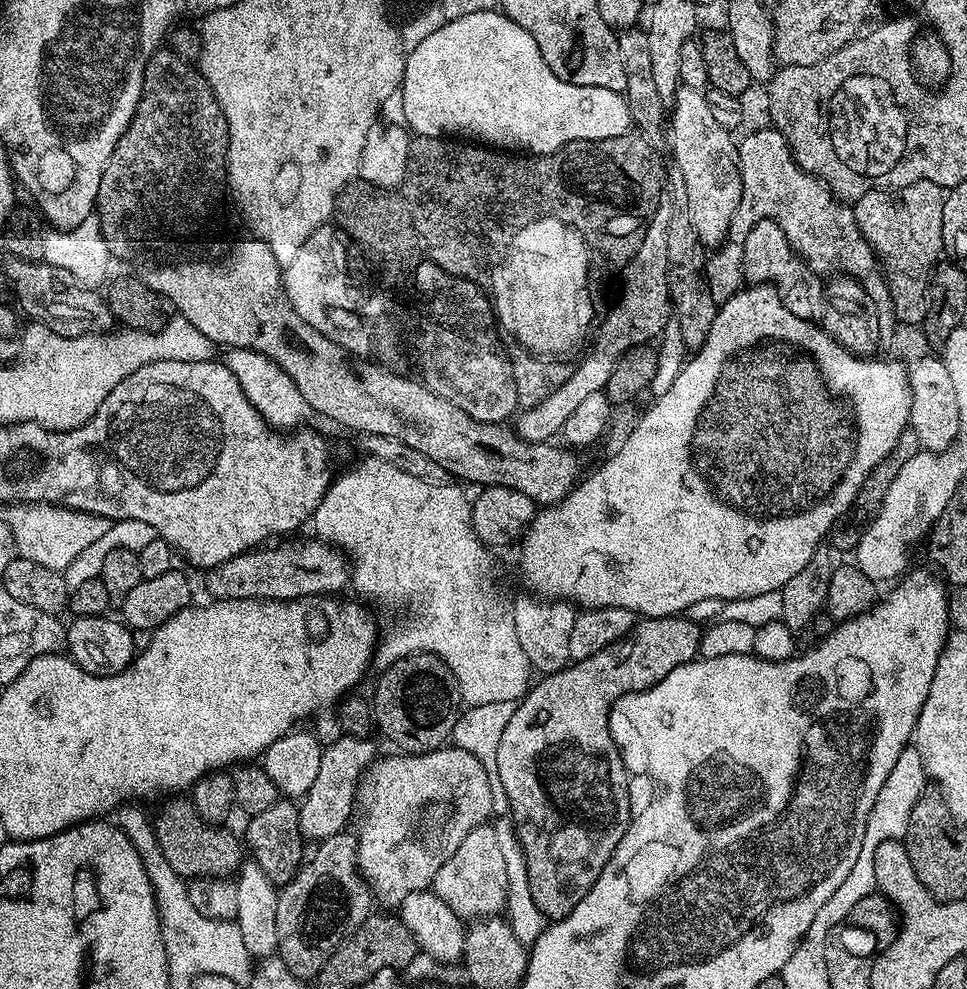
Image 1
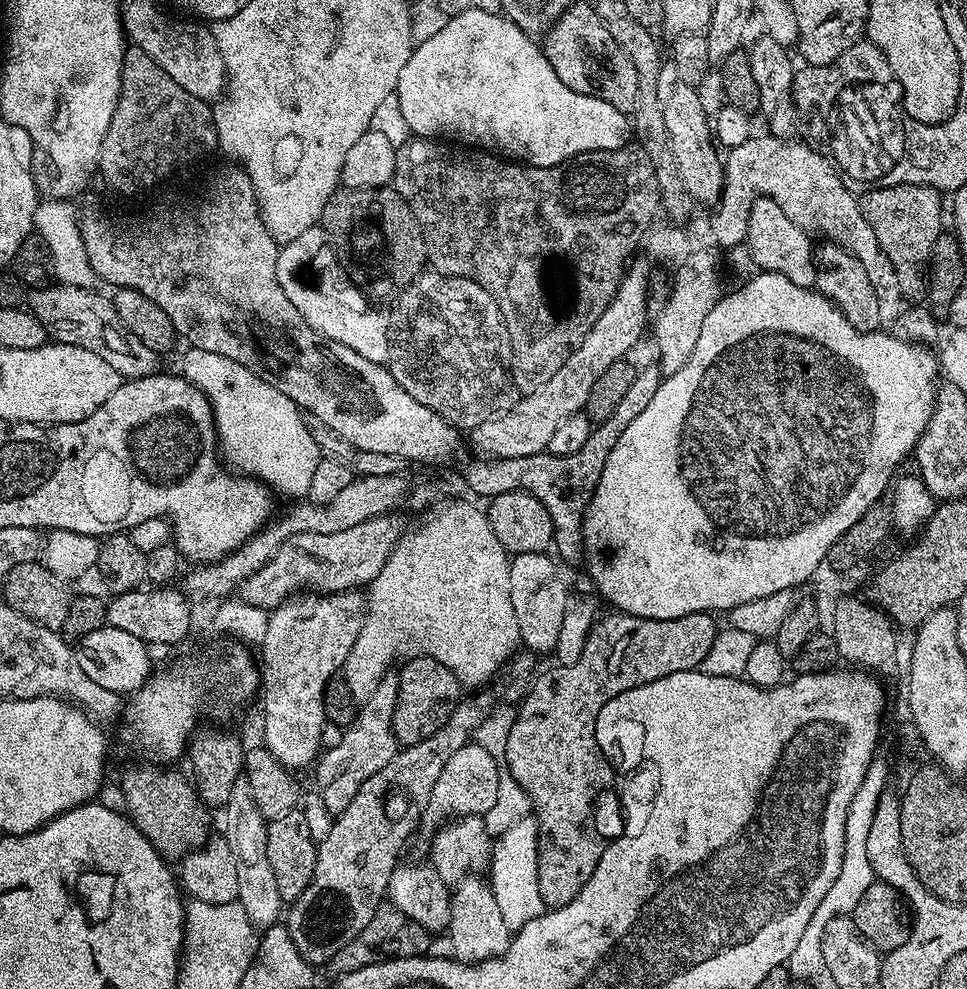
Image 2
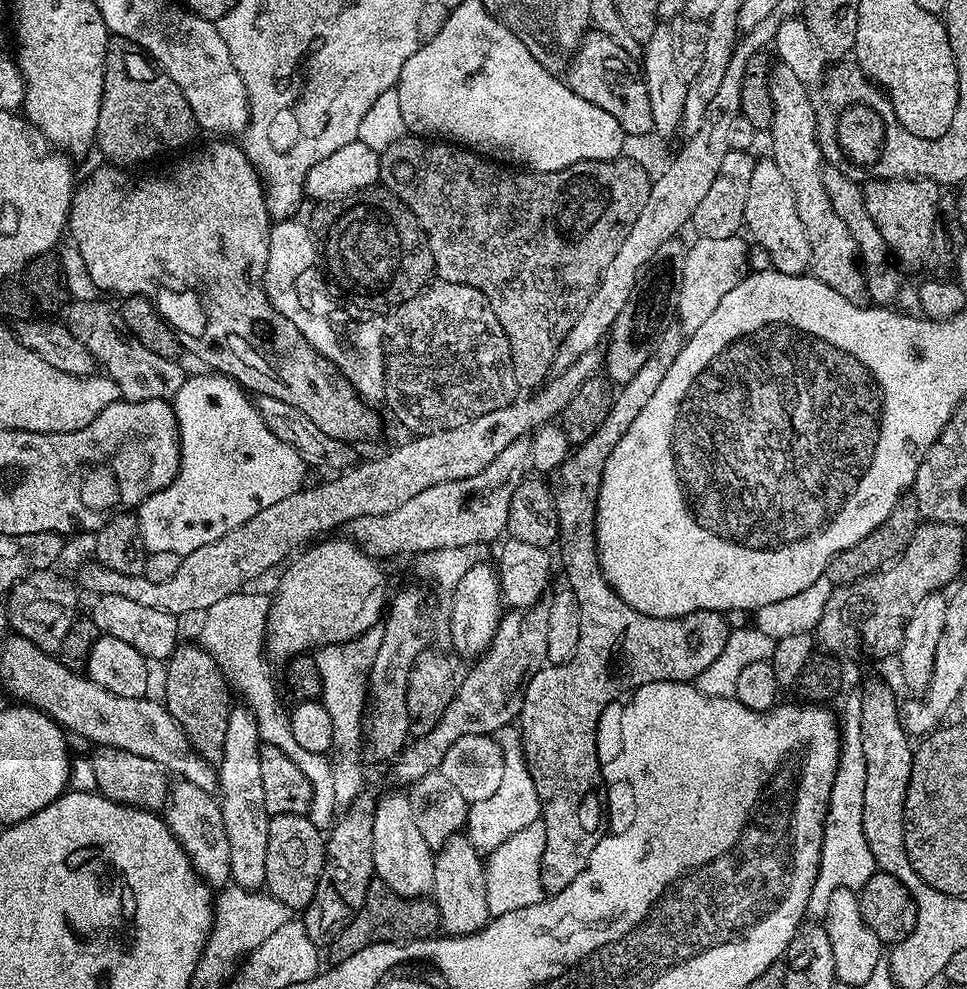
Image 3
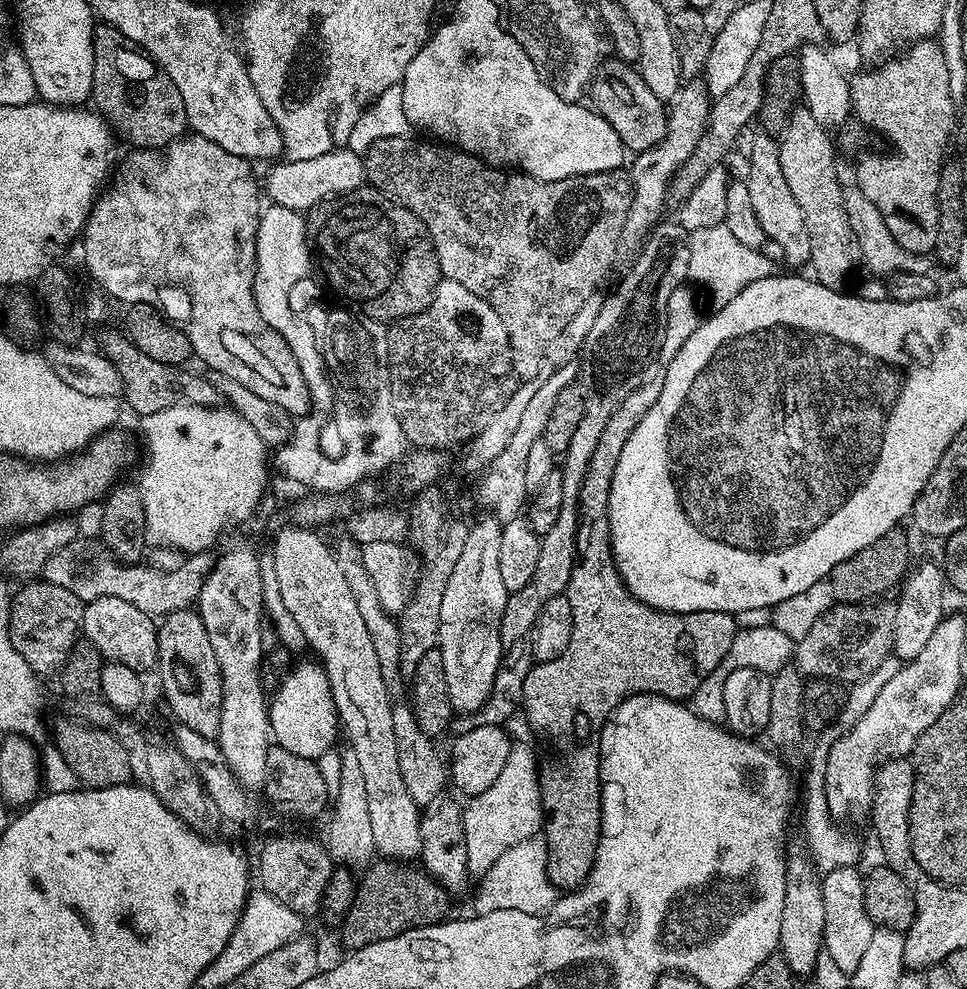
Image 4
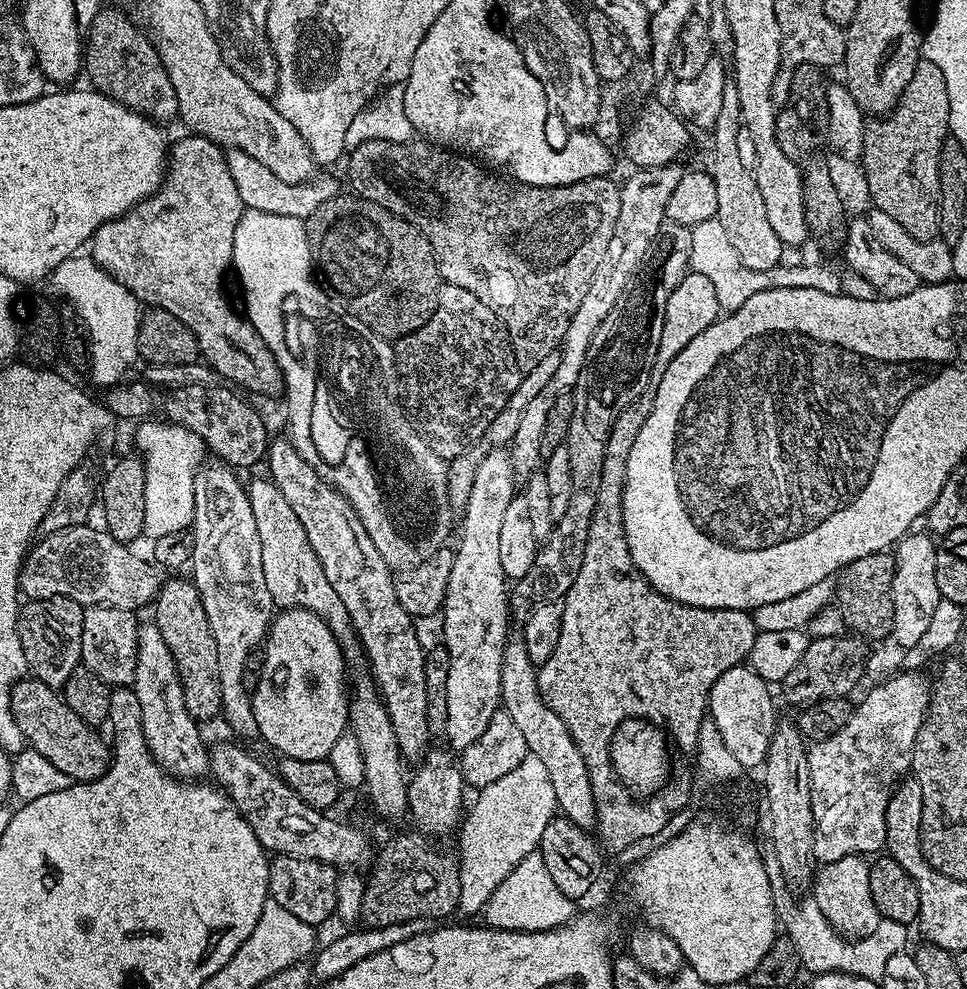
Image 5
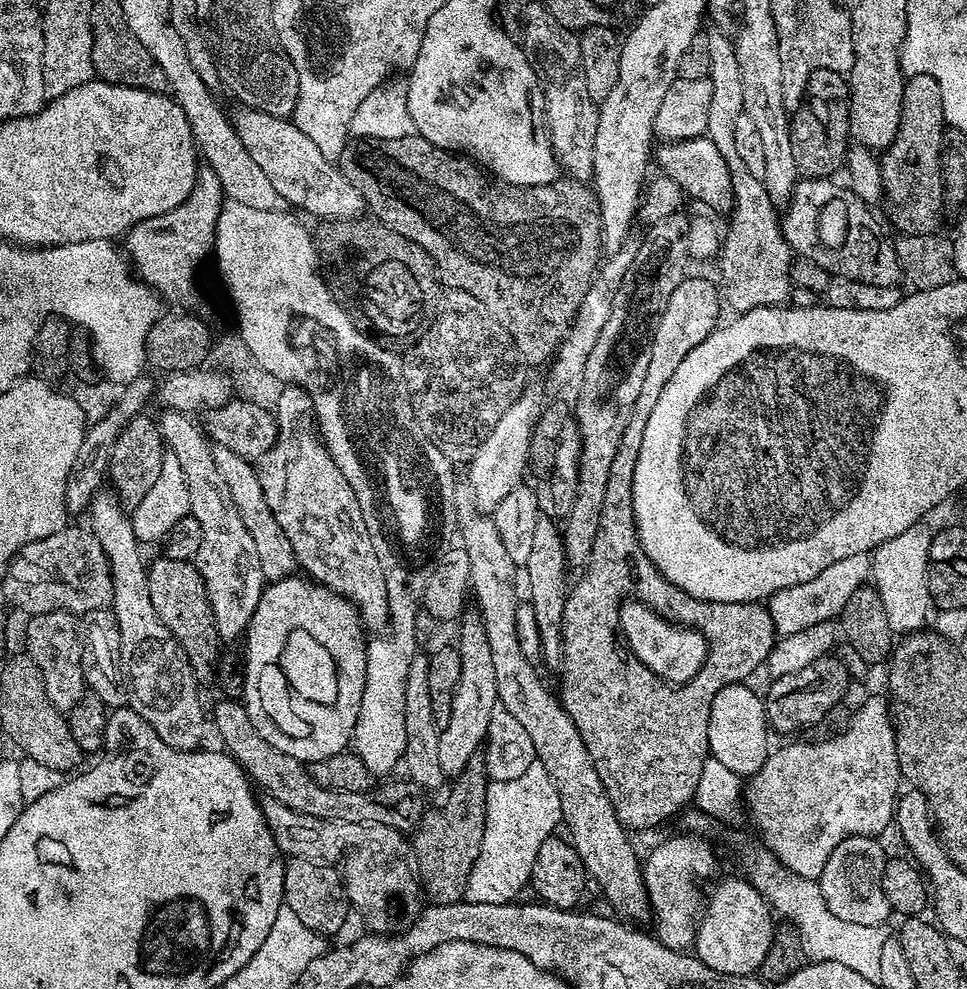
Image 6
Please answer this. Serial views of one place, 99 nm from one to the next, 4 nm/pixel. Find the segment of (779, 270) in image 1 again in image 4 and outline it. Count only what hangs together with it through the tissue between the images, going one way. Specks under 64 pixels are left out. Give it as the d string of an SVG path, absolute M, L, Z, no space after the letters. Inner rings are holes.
M757 131L754 150L746 157L748 177L746 183L750 190L750 203L767 239L774 241L779 255L788 264L804 264L810 261L810 234L806 234L806 218L802 218L802 206L794 202L790 186L782 174L779 143L769 133Z

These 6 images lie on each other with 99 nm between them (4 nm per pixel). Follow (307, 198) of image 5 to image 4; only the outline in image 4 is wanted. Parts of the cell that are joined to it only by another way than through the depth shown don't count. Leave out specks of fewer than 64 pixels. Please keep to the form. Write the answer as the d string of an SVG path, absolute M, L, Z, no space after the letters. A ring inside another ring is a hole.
M347 146L330 150L326 154L318 154L318 158L276 162L271 165L268 177L263 177L262 188L273 205L277 208L293 208L295 212L304 214L309 210L338 196L353 192L365 183L364 158L361 153L352 151Z

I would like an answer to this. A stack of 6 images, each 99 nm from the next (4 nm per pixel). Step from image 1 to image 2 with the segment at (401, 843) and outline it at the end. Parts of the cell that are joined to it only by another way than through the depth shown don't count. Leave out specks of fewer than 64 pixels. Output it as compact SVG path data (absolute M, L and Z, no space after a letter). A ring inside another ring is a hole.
M474 742L462 746L462 750L458 750L458 754L454 754L454 758L450 758L450 762L446 762L446 766L440 771L438 782L428 799L426 820L428 816L430 823L440 826L449 818L483 816L502 795L500 772L502 776L501 765L496 764L494 758L490 758L486 750L482 750L482 746Z

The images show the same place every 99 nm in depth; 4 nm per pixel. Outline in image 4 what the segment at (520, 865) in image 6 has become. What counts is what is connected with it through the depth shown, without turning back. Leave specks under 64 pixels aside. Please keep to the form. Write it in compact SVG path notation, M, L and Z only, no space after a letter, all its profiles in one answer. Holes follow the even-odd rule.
M513 743L498 779L487 790L482 790L482 794L471 797L468 805L463 805L469 877L481 878L506 850L541 831L544 807L540 797L540 773L541 769L536 768L535 750L528 744Z

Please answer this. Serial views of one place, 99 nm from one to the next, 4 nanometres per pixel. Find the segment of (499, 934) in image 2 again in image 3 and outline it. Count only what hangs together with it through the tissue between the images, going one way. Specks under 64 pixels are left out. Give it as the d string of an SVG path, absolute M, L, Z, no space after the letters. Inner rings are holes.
M467 835L450 836L435 853L434 886L430 896L436 901L441 929L449 936L469 936L479 932L490 919L487 906L485 861Z

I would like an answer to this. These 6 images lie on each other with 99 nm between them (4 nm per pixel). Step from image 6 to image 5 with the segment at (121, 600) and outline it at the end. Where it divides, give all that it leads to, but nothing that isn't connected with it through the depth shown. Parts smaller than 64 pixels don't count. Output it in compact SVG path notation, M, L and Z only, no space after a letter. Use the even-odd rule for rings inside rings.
M155 622L141 623L136 630L136 679L134 681L134 691L142 714L142 730L148 743L148 751L152 753L152 757L164 767L165 772L169 772L174 777L207 777L210 772L209 745L204 745L204 740L200 737L201 725L190 715L186 708L186 694L182 690L176 659L174 654L170 654L170 646L166 646L166 638L162 638L162 630L158 630Z

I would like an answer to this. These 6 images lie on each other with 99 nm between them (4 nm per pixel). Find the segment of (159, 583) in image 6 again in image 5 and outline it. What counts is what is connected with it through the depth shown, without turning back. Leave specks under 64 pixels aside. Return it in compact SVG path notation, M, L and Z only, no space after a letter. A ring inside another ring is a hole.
M191 579L163 581L160 595L154 601L156 616L154 622L158 630L162 630L162 638L166 638L166 646L170 646L170 654L174 654L178 674L182 682L182 690L186 694L186 708L198 722L212 720L222 712L222 690L220 689L220 675L218 674L218 642L214 642L214 634L210 634L210 618L206 618L206 606L202 606L202 598L198 594L196 585Z

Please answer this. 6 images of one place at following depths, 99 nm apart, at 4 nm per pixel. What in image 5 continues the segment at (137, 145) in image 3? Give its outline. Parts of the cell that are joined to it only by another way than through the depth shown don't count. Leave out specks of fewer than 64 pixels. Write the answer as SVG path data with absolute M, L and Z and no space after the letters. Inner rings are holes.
M101 6L94 14L94 22L86 26L86 47L82 52L82 68L92 79L91 87L104 96L110 96L130 110L141 112L153 122L176 120L178 98L174 86L156 52L156 45L128 21L124 12Z

